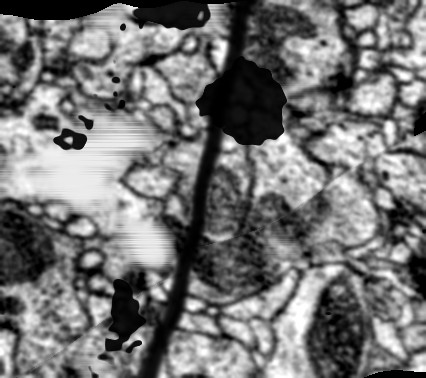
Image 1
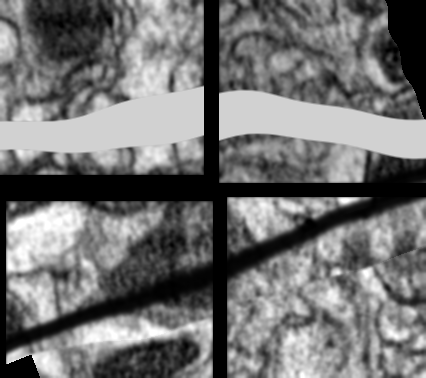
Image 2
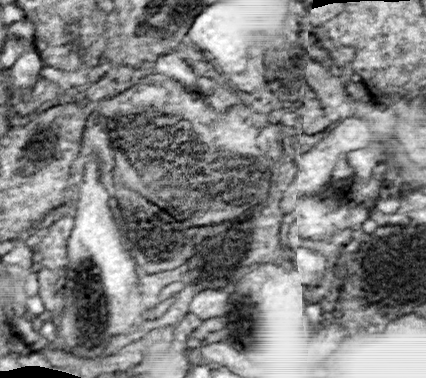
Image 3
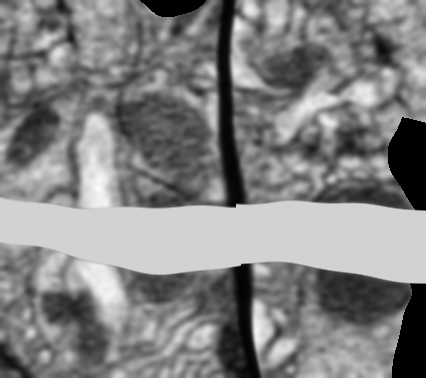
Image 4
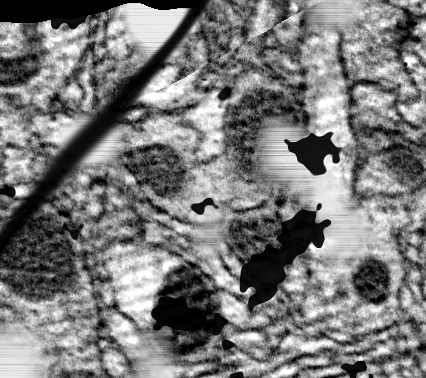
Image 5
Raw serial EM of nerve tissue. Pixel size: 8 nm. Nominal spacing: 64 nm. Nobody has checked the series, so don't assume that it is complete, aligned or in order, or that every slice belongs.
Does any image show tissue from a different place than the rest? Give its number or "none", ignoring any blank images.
none

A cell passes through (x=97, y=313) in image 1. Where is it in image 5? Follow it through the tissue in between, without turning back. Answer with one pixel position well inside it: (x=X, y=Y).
(x=133, y=344)

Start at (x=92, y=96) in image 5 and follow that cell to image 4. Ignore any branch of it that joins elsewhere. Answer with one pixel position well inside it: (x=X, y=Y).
(x=369, y=51)

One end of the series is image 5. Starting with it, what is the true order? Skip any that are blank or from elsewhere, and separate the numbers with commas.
5, 4, 3, 2, 1

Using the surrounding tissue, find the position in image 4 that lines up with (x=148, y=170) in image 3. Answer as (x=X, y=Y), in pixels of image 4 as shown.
(x=156, y=151)

